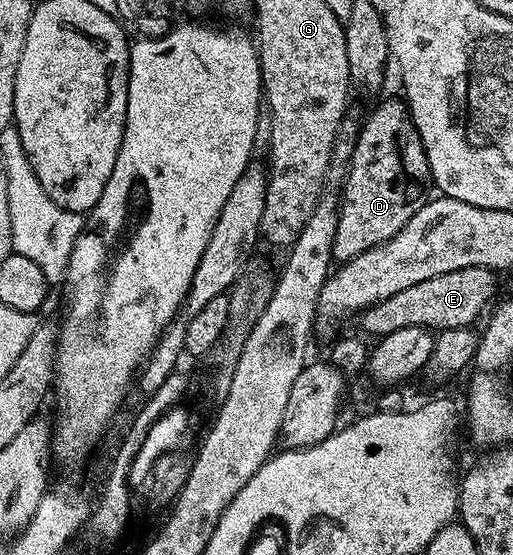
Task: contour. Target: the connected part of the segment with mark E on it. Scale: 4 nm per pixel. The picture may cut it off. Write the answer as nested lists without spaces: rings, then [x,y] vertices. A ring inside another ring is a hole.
[[[483,266],[443,273],[364,308],[357,320],[362,329],[374,337],[382,337],[409,326],[426,327],[431,331],[472,326],[487,303],[489,305],[494,300],[496,279],[496,274]]]

